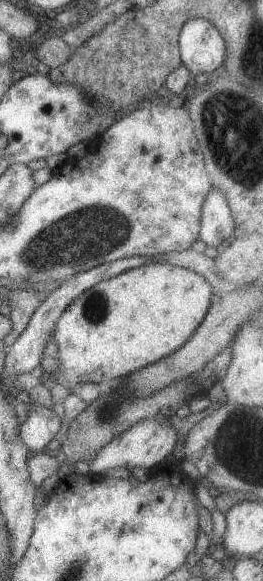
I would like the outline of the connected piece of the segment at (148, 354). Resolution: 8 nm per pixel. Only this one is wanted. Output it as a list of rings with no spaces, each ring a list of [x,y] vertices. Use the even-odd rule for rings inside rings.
[[[159,261],[94,284],[71,302],[57,323],[54,339],[58,346],[60,371],[53,376],[59,384],[75,386],[79,382],[97,382],[105,386],[169,356],[199,328],[208,313],[210,296],[214,291],[203,275]]]

